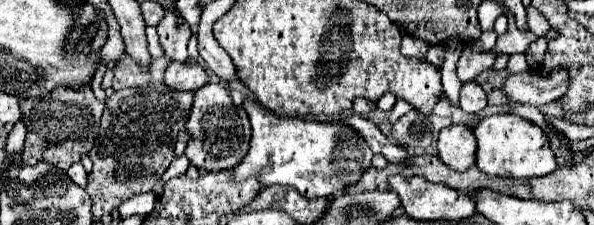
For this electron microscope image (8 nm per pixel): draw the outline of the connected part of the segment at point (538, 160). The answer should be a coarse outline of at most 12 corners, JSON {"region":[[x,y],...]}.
{"region":[[519,115],[483,117],[477,167],[497,177],[557,169],[545,131]]}

